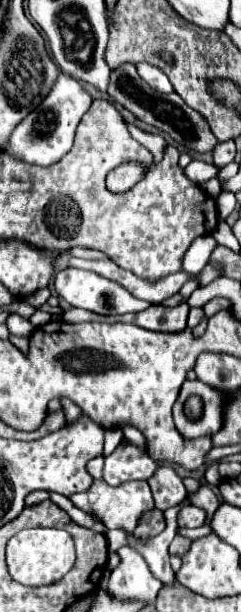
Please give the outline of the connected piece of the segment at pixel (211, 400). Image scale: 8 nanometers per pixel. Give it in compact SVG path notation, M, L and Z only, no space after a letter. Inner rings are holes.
M197 379L185 381L181 387L181 393L179 393L179 399L173 407L173 419L177 423L179 433L187 439L217 433L223 425L223 405L225 405L225 397L221 393L213 391L209 385L197 381ZM189 395L199 395L203 401L203 411L197 421L191 421L185 415L185 401Z

